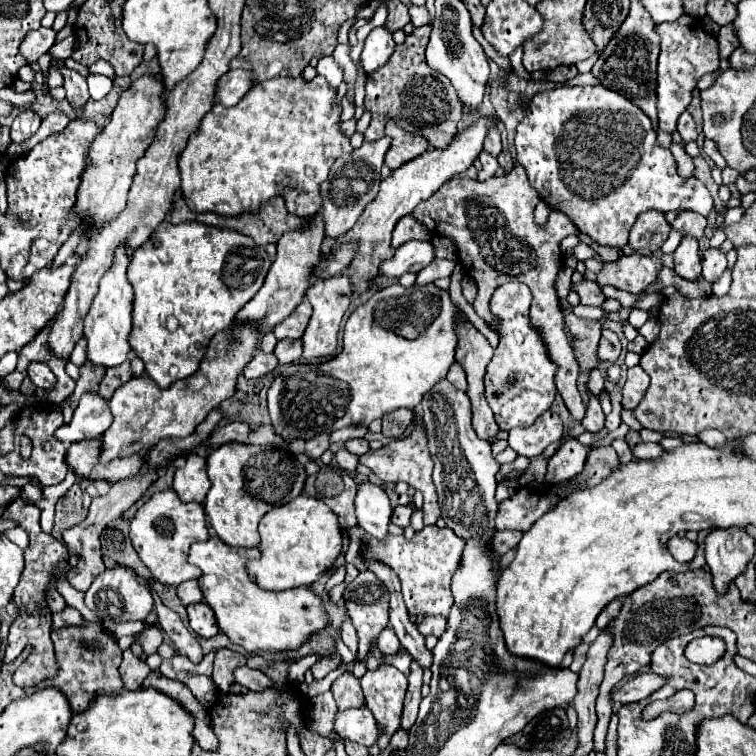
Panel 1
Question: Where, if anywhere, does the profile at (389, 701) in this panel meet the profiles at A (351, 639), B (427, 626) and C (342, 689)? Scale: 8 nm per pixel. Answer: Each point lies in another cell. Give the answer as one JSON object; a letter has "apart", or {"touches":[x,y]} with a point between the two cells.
{"A":"apart","B":"apart","C":{"touches":[362,691]}}

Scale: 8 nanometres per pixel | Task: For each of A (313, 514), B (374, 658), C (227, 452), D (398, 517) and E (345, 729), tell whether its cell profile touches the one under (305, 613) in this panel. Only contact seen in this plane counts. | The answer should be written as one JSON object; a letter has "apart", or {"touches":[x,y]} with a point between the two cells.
{"A":{"touches":[260,585]},"B":"apart","C":{"touches":[233,546]},"D":"apart","E":"apart"}

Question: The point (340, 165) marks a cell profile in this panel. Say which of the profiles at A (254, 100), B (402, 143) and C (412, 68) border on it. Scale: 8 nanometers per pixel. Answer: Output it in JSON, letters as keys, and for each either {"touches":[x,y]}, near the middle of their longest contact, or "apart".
{"A":{"touches":[327,177]},"B":{"touches":[388,147]},"C":{"touches":[375,139]}}

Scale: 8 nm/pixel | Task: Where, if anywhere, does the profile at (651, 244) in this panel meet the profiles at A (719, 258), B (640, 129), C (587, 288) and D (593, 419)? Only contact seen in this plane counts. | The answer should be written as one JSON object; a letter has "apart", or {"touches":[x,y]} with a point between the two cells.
{"A":"apart","B":{"touches":[637,218]},"C":"apart","D":"apart"}

